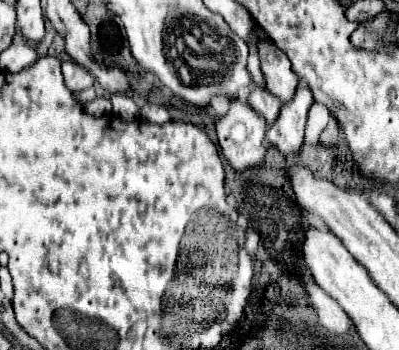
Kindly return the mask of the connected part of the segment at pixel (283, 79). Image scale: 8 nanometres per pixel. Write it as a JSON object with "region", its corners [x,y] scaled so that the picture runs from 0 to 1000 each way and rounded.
{"region":[[[652,111],[642,134],[652,157],[652,197],[662,209],[672,254],[702,289],[727,289],[747,243],[747,220],[737,220],[737,203],[727,197],[727,174],[717,151],[707,151],[677,111]]]}

